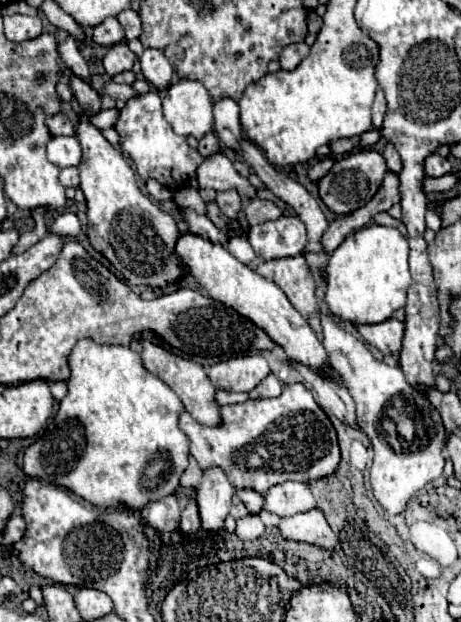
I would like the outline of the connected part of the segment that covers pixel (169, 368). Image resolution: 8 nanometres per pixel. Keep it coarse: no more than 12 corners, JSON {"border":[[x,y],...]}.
{"border":[[140,341],[144,367],[202,425],[220,425],[202,365]]}

